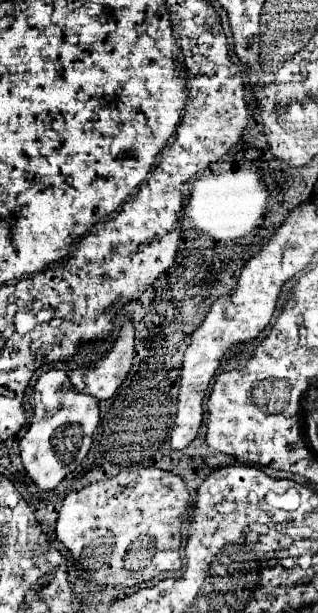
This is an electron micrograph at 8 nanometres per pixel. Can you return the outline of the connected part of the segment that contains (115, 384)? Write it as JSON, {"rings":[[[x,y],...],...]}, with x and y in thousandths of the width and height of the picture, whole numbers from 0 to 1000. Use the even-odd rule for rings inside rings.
{"rings":[[[412,522],[387,525],[387,538],[374,551],[355,558],[355,568],[305,587],[299,597],[280,597],[267,604],[230,604],[217,607],[223,630],[242,639],[280,643],[305,653],[349,649],[368,633],[393,623],[412,587],[418,587],[418,529]]]}

